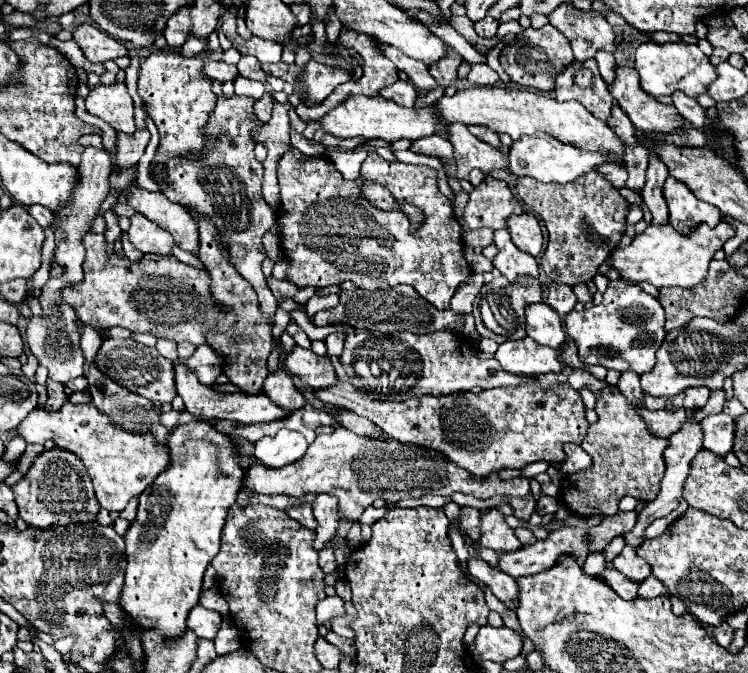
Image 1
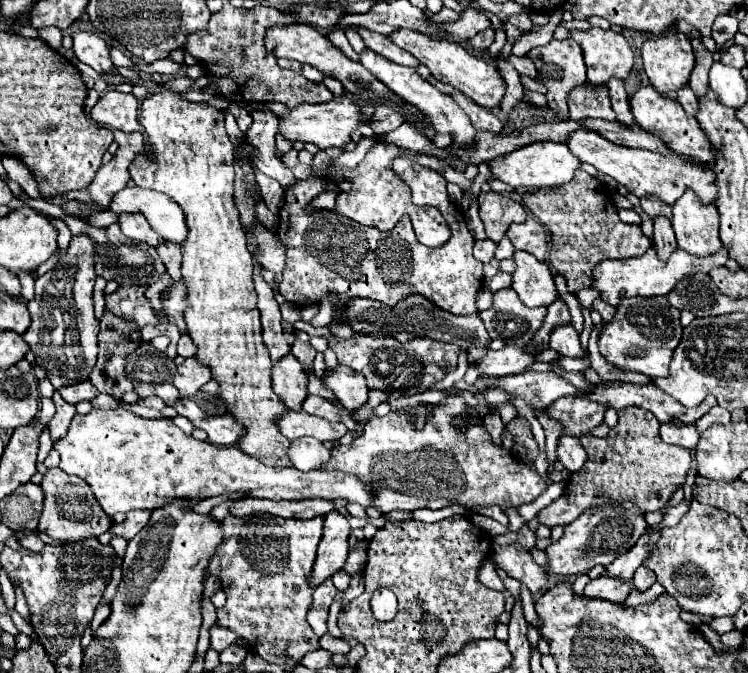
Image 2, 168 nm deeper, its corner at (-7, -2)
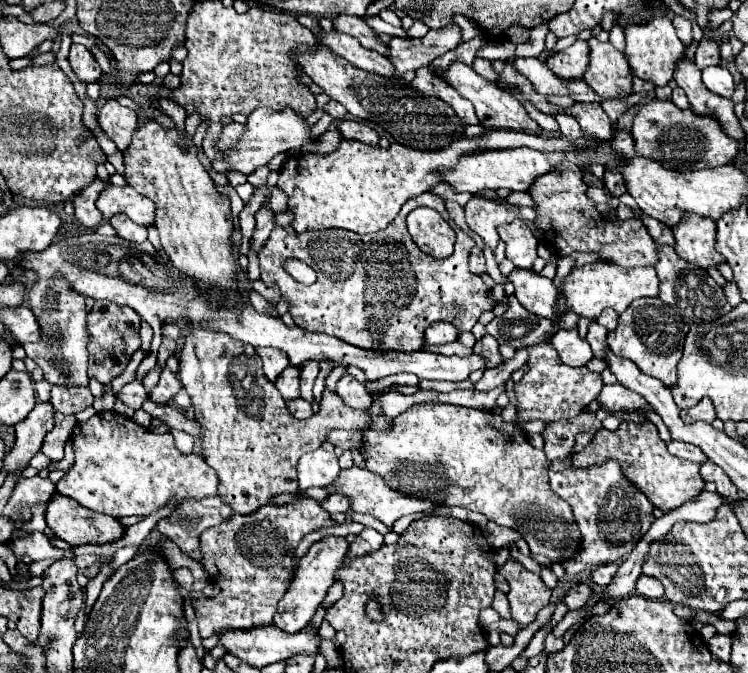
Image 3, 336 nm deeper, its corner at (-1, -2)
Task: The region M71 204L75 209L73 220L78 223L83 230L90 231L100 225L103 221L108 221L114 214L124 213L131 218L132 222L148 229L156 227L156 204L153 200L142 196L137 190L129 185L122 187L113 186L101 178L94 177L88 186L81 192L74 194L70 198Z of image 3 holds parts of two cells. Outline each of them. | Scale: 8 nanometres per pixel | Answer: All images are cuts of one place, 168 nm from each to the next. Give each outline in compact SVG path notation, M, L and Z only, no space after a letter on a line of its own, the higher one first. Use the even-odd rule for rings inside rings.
M94 177L88 186L70 198L75 209L73 220L83 227L83 230L90 231L105 221L100 210L97 209L96 202L101 192L105 191L108 186L109 182Z
M109 183L108 188L99 195L96 205L105 221L111 219L114 214L124 213L132 222L145 229L156 227L155 202L142 196L129 185L122 188Z

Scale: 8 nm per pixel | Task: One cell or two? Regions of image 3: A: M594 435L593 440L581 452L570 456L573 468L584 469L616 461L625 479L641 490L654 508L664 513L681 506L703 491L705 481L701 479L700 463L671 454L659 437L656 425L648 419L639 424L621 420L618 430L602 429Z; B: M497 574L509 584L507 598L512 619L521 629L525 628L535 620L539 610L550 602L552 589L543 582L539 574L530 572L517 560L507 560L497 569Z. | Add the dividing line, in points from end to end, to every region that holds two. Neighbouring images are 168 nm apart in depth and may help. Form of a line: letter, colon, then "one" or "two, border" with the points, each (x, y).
A: one
B: one

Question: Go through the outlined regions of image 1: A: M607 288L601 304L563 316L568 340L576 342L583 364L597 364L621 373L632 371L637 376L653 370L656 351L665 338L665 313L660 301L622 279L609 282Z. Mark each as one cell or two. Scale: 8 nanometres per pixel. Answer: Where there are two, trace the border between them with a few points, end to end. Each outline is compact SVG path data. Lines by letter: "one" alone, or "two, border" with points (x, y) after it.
A: one

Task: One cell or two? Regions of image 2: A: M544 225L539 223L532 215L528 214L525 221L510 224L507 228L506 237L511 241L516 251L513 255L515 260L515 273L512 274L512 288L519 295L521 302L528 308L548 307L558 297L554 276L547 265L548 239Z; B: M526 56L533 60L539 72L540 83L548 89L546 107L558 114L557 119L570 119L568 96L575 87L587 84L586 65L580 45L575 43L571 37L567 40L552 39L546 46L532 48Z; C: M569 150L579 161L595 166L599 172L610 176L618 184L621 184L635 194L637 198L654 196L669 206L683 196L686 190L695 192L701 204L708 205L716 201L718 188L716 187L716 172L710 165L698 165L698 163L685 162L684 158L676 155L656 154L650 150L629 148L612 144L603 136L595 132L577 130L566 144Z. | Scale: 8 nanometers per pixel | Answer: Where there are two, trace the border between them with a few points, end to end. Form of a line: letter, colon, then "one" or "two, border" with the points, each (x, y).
A: two, border (516, 251), (527, 251), (540, 261), (546, 262)
B: one
C: one

